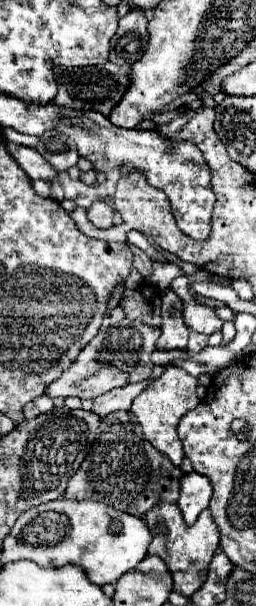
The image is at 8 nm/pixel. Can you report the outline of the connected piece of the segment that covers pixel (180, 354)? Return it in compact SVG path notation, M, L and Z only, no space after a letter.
M172 350L172 352L154 352L154 354L152 354L152 362L154 362L154 364L168 364L170 360L176 360L176 358L188 358L186 350Z

